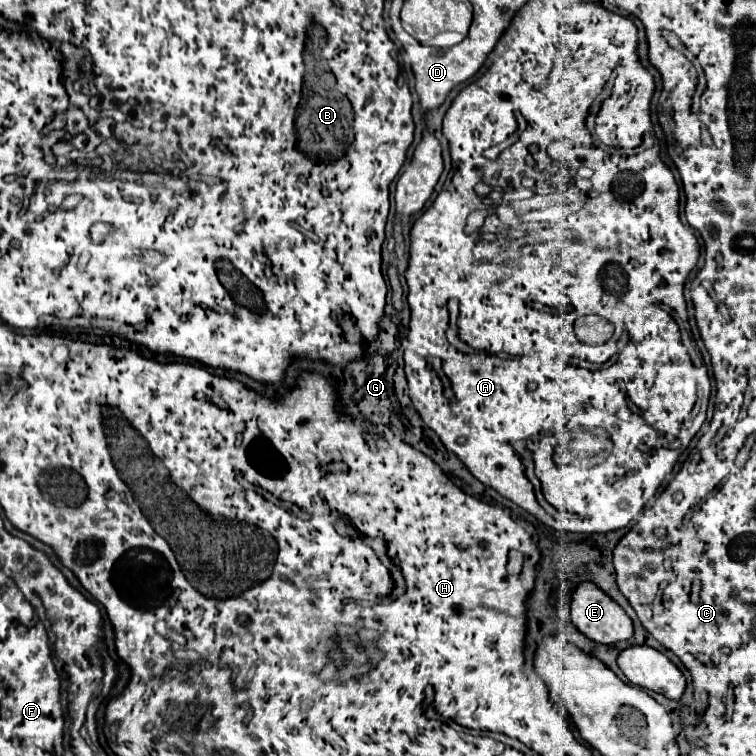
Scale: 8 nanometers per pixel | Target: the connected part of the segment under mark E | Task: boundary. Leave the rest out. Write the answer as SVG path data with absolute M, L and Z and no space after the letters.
M580 582L576 586L570 606L572 606L572 622L574 622L574 626L594 642L614 644L614 642L628 640L632 636L632 620L628 618L628 614L622 610L620 604L616 604L606 592L602 592L592 582Z

